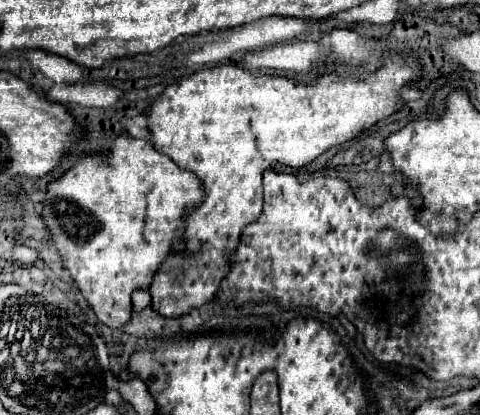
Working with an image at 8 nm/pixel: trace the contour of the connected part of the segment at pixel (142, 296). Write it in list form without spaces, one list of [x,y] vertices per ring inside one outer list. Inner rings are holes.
[[[134,291],[132,295],[132,309],[140,311],[150,305],[150,291]]]

